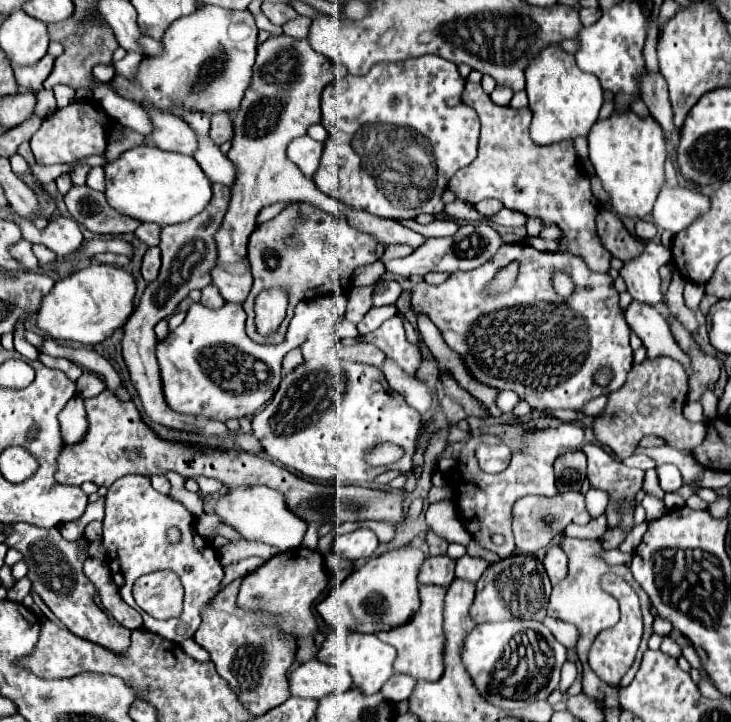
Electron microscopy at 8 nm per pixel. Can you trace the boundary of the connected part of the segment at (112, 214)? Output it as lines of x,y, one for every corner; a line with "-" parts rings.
72,185
72,189
68,191
68,211
72,215
74,221
82,223
84,227
90,227
92,233
98,235
122,235
122,233
134,233
138,225
142,225
138,219
126,217
122,213
118,213
114,207
108,205
106,195
100,191
90,189
88,185

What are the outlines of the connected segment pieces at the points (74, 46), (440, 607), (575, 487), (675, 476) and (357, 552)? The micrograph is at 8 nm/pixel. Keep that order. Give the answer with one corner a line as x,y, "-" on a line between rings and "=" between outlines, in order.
94,9
88,17
84,19
74,19
68,17
56,25
48,25
48,33
52,41
58,41
64,45
64,53
56,59
56,65
52,73
48,75
48,81
44,81
44,89
52,89
58,83
70,85
74,89
86,89
94,91
94,79
92,79
92,67
94,65
110,65
112,63
112,53
118,49
116,37
110,29
110,25
102,19
100,11
=
422,585
420,587
420,609
418,613
412,617
412,621
408,621
406,625
400,625
396,629
390,631
380,631
376,633
376,637
380,637
380,641
390,643
392,647
396,647
398,657
394,661
394,671
396,673
408,673
410,677
416,679
426,679
426,681
438,681
444,673
444,597
446,597
446,587
440,585
=
568,451
560,455
554,463
556,469
556,487
564,491
580,491
586,481
586,455
582,451
=
660,465
660,467
656,467
656,471
658,471
660,487
664,491
670,493
670,491
678,491
682,487
684,481
682,481
682,475
680,475
676,465
=
356,529
346,535
336,535
332,543
332,551
348,561
368,559
374,555
378,543
380,543
378,537
370,529

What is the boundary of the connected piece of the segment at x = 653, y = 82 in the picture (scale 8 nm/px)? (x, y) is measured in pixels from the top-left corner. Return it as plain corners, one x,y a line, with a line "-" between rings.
644,73
644,81
640,81
642,89
644,89
644,97
642,101
648,105
650,115
654,117
654,121
666,131
666,133
680,133
680,129
676,129
672,117
672,105
668,99
668,89
666,89
666,81
664,77
658,75
648,75

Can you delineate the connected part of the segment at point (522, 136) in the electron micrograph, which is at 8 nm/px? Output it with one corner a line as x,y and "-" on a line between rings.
466,83
462,103
470,105
478,113
482,129
478,157
468,167
456,171
448,181
448,189
456,193
456,199
476,205
482,199
494,197
500,199
510,211
524,213
526,217
540,217
544,223
554,223
564,231
560,239
560,252
576,253
592,271
608,273
612,255
598,237
598,201
592,195
588,175
580,171
574,141
568,139
552,145
536,145
528,133
532,111
528,107
512,109
494,105
476,83

